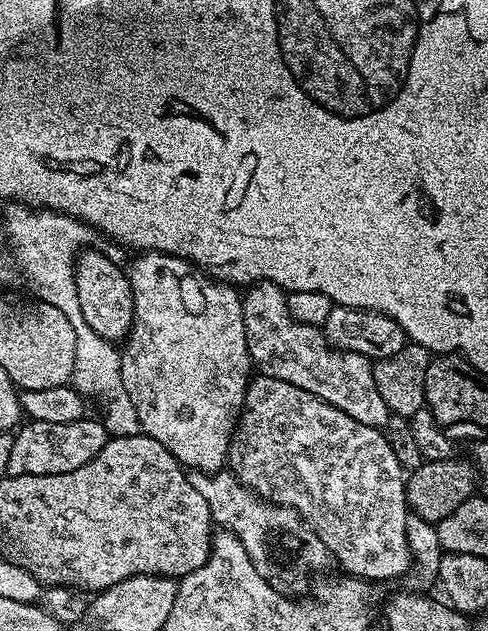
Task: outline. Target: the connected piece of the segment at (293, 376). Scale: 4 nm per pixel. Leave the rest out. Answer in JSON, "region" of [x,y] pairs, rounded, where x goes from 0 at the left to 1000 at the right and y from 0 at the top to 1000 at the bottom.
{"region":[[[529,445],[508,453],[494,471],[494,491],[510,569],[529,593],[561,597],[580,607],[596,607],[635,623],[639,629],[652,629],[654,634],[684,642],[689,648],[699,648],[711,658],[719,658],[719,664],[746,674],[781,677],[797,666],[797,648],[785,639],[785,632],[777,632],[777,620],[768,620],[768,597],[756,567],[734,559],[707,559],[701,553],[686,553],[652,517],[623,515],[596,506],[588,493],[586,460],[572,456],[561,445]]]}

